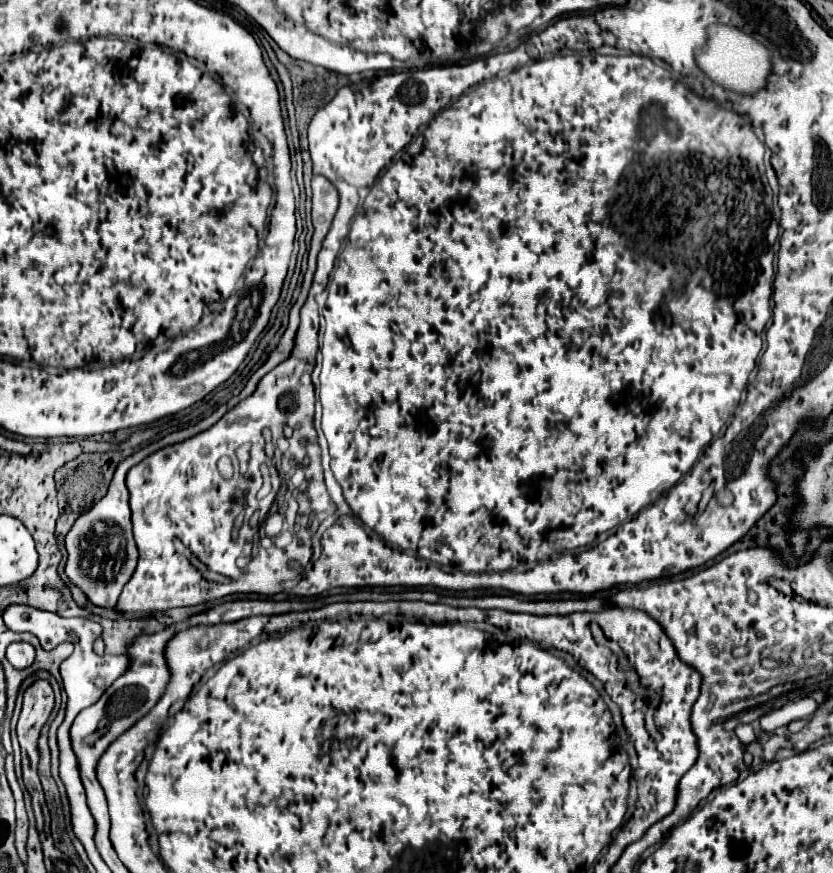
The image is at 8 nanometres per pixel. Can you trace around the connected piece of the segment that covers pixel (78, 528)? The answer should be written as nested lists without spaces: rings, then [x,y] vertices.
[[[189,426],[185,430],[173,432],[161,440],[155,440],[151,444],[147,444],[145,448],[141,448],[139,452],[131,454],[129,460],[123,460],[123,464],[117,466],[115,476],[109,484],[107,494],[83,516],[79,516],[73,524],[73,528],[67,532],[65,536],[65,548],[67,548],[67,562],[65,562],[65,574],[67,578],[79,586],[83,590],[83,594],[87,596],[87,600],[95,606],[101,608],[115,608],[117,598],[123,590],[123,586],[129,582],[135,566],[137,566],[137,546],[133,540],[133,532],[131,532],[131,508],[129,508],[129,490],[125,486],[125,476],[127,472],[139,464],[143,458],[147,458],[149,454],[153,454],[155,450],[167,446],[167,444],[175,444],[181,440],[187,440],[191,436],[195,436],[197,432],[201,432],[199,426]]]

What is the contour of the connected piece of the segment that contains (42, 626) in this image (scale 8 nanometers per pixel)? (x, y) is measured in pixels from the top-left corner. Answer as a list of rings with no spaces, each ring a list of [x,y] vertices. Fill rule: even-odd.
[[[9,605],[3,613],[7,628],[15,632],[33,632],[45,648],[55,648],[59,642],[79,642],[81,648],[93,650],[101,626],[89,618],[59,618],[53,612],[42,611],[27,605]]]

